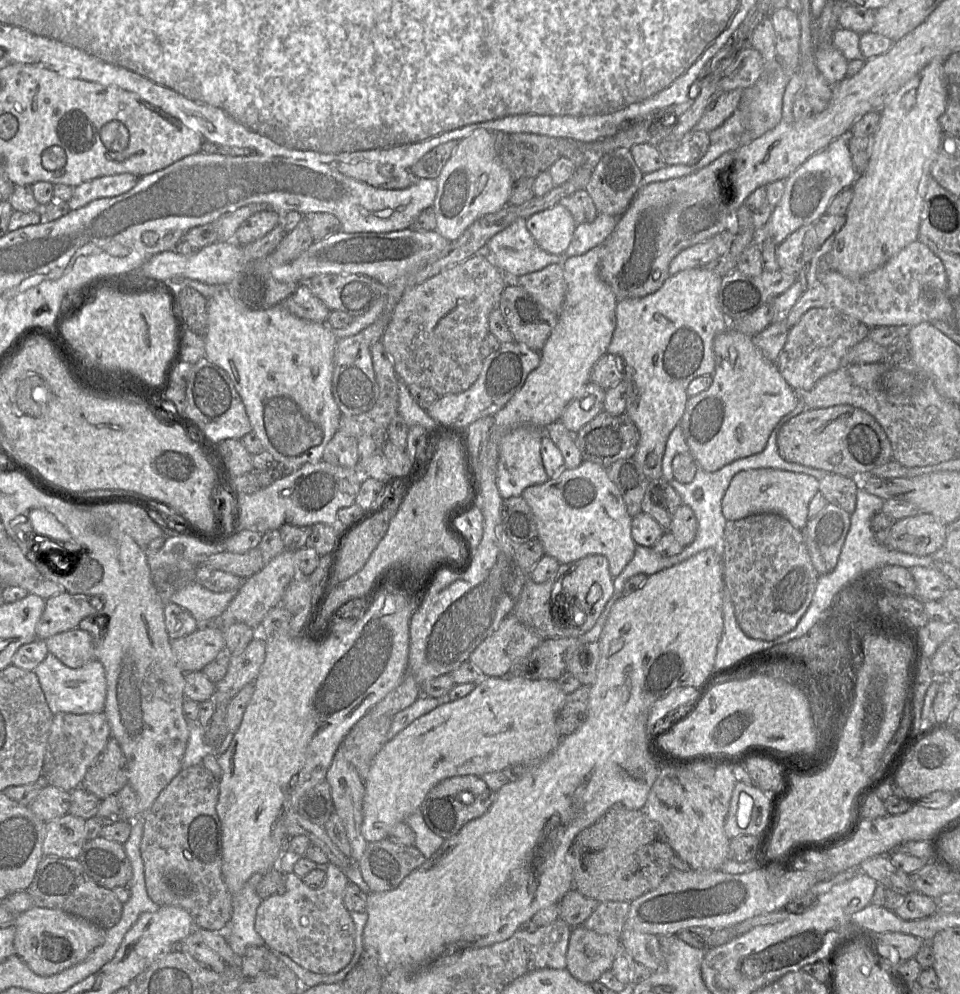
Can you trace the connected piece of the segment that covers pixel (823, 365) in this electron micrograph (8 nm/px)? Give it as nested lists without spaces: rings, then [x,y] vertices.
[[[832,305],[811,308],[792,326],[776,361],[786,382],[796,391],[806,391],[823,376],[844,367],[844,357],[851,347],[865,340],[870,328]]]

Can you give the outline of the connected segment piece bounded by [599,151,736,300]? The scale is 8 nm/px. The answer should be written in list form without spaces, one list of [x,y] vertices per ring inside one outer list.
[[[728,151],[722,154],[719,158],[713,161],[708,166],[690,174],[687,176],[683,176],[680,178],[674,178],[666,181],[653,182],[646,186],[643,186],[639,189],[634,200],[628,207],[628,209],[619,217],[619,221],[610,234],[610,236],[605,240],[605,242],[600,245],[600,262],[599,262],[599,276],[600,278],[610,287],[613,294],[617,298],[617,300],[621,299],[629,299],[629,298],[641,298],[648,294],[654,293],[657,291],[663,283],[666,281],[669,274],[669,266],[671,261],[684,249],[701,243],[708,238],[728,229],[731,225],[733,225],[733,216],[734,213],[731,212],[730,206],[725,205],[724,195],[721,193],[718,183],[716,181],[716,175],[720,169],[726,168],[727,164],[730,164],[731,161],[735,158],[736,151]]]

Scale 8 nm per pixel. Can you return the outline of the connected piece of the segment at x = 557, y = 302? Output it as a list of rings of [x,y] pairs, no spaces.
[[[561,263],[550,264],[542,270],[512,279],[546,309],[559,314],[567,289]]]

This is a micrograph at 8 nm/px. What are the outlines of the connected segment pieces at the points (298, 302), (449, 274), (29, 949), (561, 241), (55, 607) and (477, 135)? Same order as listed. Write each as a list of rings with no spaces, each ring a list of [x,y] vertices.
[[[299,283],[296,290],[281,304],[284,304],[284,306],[295,316],[312,322],[326,323],[330,314],[330,309],[312,292],[308,283]]]
[[[474,255],[426,281],[407,288],[396,304],[381,342],[393,361],[396,374],[406,385],[434,390],[439,397],[466,391],[483,366],[480,346],[489,333],[489,315],[498,307],[506,276],[488,255]]]
[[[36,906],[16,916],[14,928],[16,955],[40,976],[51,976],[82,962],[104,943],[107,934],[103,927],[63,910]]]
[[[559,203],[526,220],[528,231],[543,250],[564,257],[576,226],[570,211]]]
[[[67,592],[50,597],[39,619],[35,633],[37,640],[73,630],[79,623],[102,608],[102,599],[86,595],[72,595]]]
[[[477,129],[459,141],[437,180],[438,191],[433,204],[436,231],[448,241],[458,239],[477,219],[507,206],[515,185],[511,173],[497,156],[495,134],[486,129]]]

